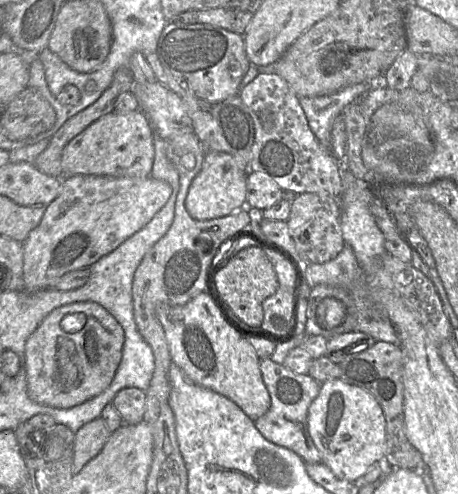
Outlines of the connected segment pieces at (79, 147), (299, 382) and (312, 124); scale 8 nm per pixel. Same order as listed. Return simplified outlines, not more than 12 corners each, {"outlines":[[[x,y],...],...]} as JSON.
{"outlines":[[[112,111],[65,146],[64,177],[146,178],[153,129]],[[270,358],[260,370],[270,394],[254,421],[265,439],[305,463],[321,463],[308,432],[321,383]],[[363,83],[317,96],[299,96],[308,125],[331,150],[334,121],[365,94]]]}

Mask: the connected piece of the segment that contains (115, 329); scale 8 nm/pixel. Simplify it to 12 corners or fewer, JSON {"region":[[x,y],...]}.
{"region":[[96,302],[26,341],[29,398],[71,408],[115,376],[123,327]]}

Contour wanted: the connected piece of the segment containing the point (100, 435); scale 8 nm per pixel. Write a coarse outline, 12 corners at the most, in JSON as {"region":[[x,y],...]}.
{"region":[[102,417],[75,433],[73,475],[110,435]]}

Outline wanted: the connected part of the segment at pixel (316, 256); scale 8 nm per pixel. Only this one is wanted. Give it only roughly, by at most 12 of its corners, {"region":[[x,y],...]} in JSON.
{"region":[[298,193],[287,225],[304,263],[345,245],[340,199]]}

